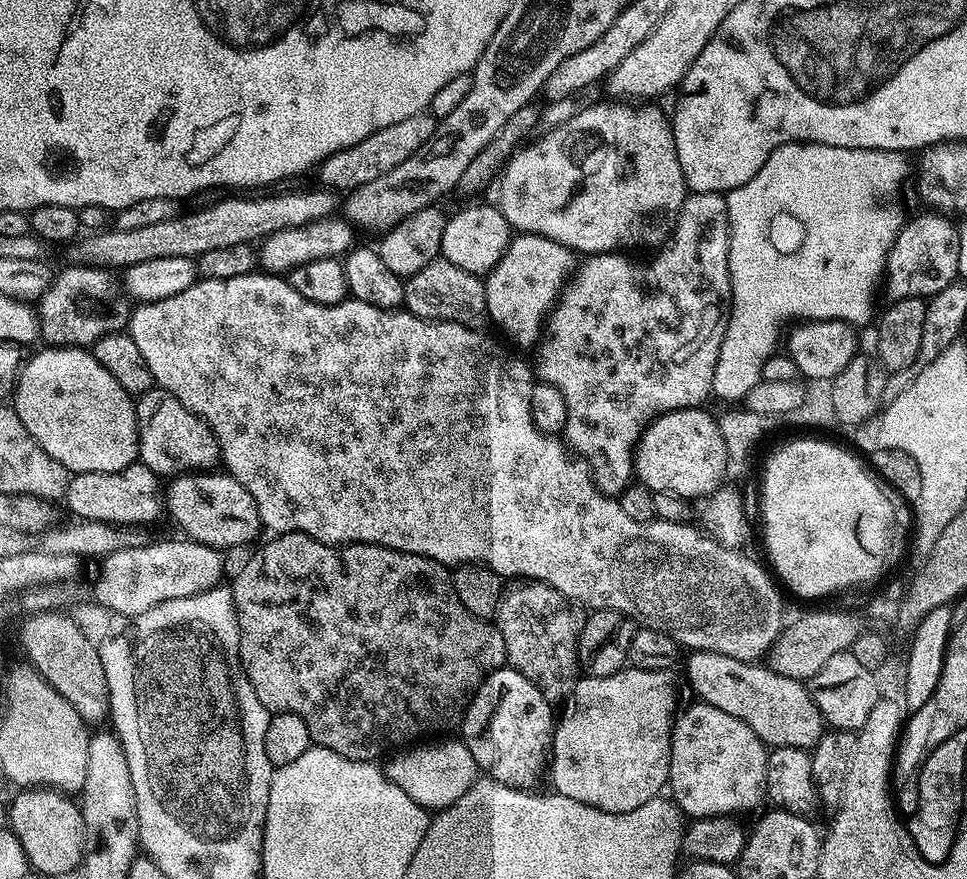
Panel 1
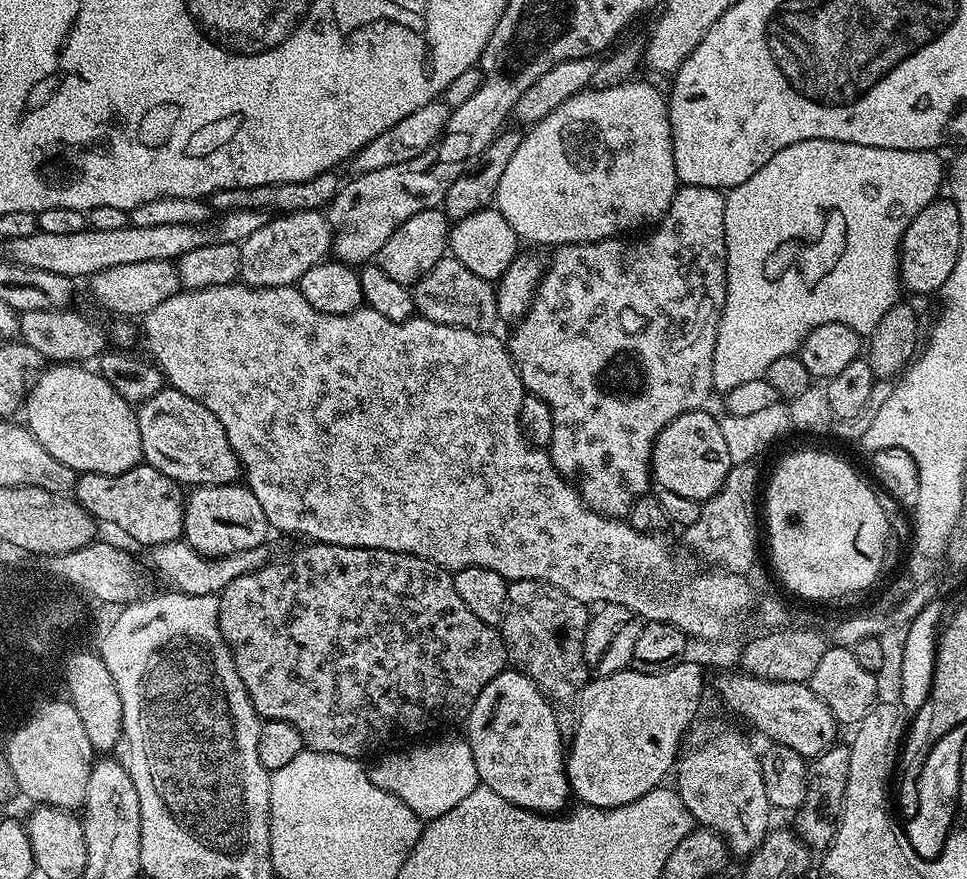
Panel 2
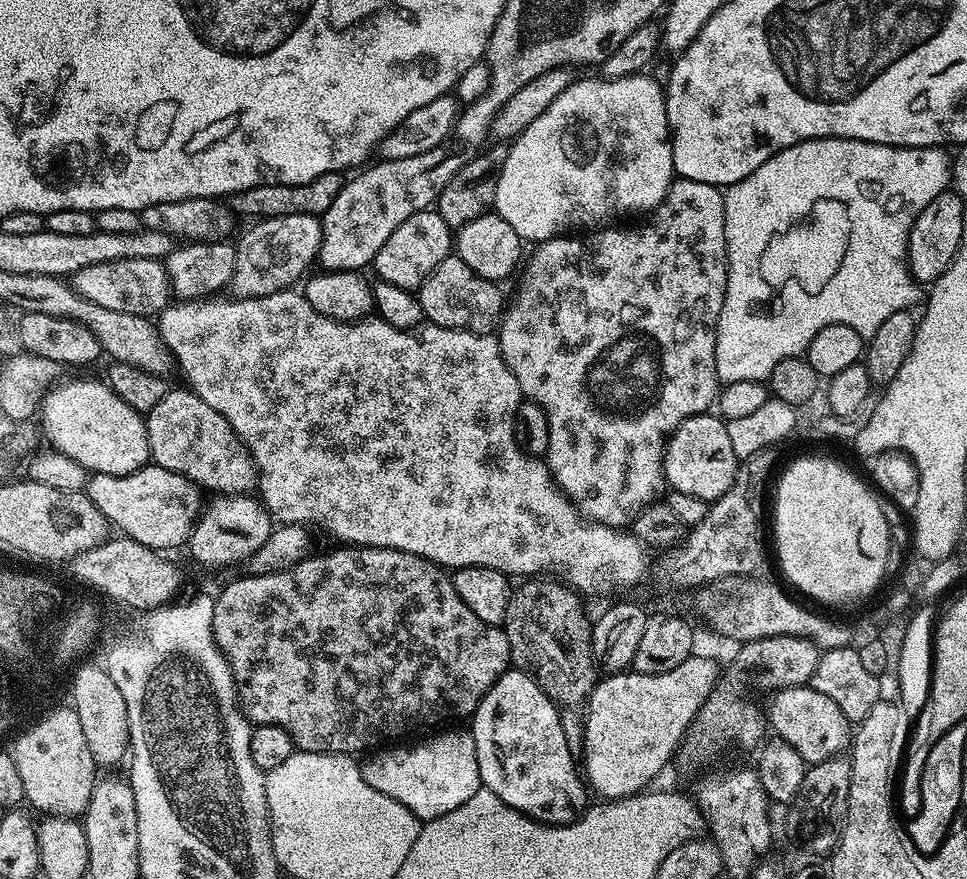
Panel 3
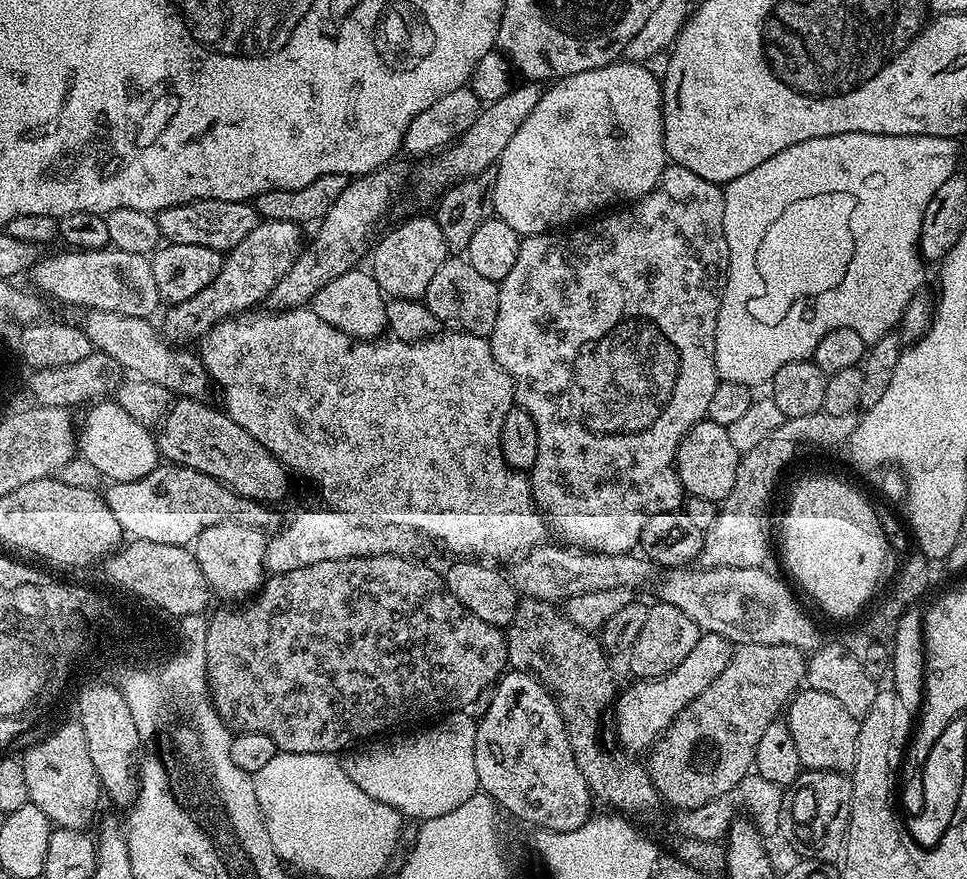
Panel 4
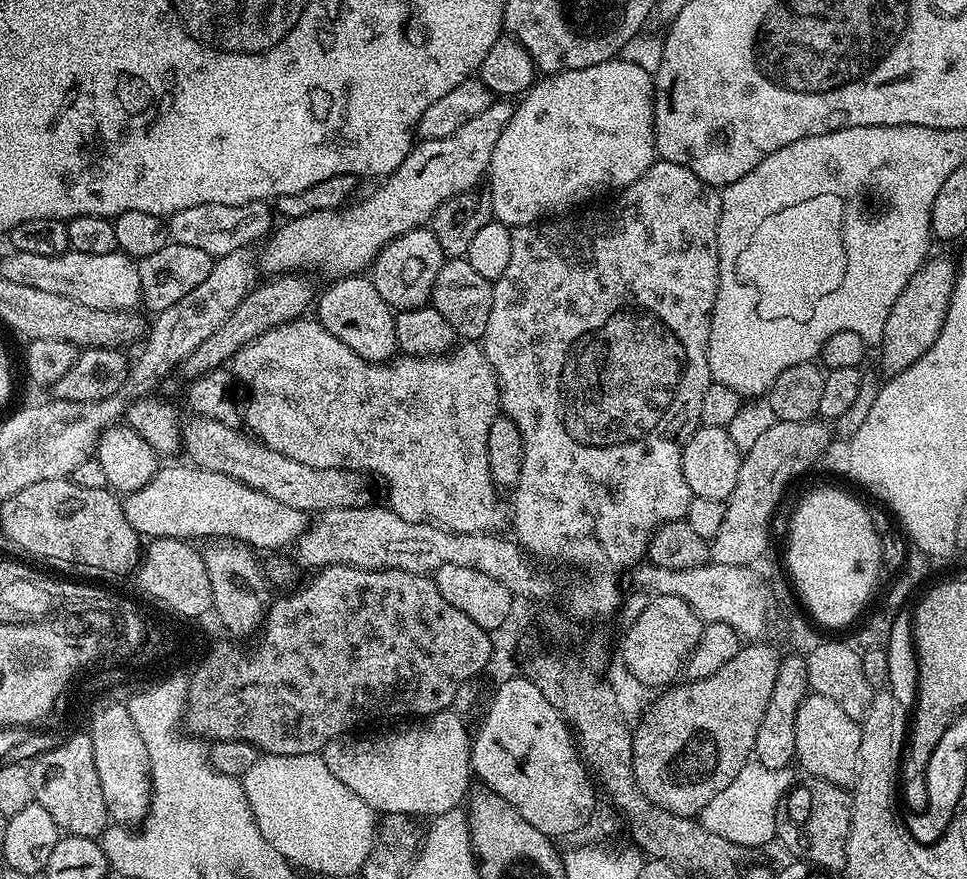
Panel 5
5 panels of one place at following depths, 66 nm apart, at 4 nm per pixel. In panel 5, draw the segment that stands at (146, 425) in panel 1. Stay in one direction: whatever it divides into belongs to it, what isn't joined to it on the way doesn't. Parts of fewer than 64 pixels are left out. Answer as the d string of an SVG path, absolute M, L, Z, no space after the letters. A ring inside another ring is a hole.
M195 414L189 415L183 421L180 430L180 443L182 445L183 455L188 455L187 459L191 461L197 468L205 468L210 470L214 474L226 474L230 478L234 478L238 482L242 482L246 486L250 486L254 490L258 490L262 494L270 494L270 498L274 498L277 502L283 502L285 506L294 506L294 510L302 510L309 514L319 514L322 512L328 512L331 508L362 508L373 503L372 500L372 488L368 485L369 477L363 472L349 472L347 468L315 468L314 466L306 466L306 462L294 462L294 458L286 458L282 454L278 454L278 450L270 450L270 446L266 446L261 440L256 439L255 436L249 434L247 431L241 430L239 432L236 428L231 428L231 423L223 420L215 420L209 416L198 416Z

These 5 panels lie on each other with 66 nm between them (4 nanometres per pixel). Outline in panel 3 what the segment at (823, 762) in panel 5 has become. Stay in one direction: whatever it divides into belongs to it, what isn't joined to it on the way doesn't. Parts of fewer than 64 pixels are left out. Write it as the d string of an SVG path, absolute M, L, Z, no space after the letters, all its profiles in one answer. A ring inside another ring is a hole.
M811 686L799 688L781 688L771 697L772 705L766 708L766 720L779 739L790 742L794 750L803 758L805 765L826 762L830 758L841 755L849 747L854 735L854 728L838 710L838 705L826 694L818 694Z

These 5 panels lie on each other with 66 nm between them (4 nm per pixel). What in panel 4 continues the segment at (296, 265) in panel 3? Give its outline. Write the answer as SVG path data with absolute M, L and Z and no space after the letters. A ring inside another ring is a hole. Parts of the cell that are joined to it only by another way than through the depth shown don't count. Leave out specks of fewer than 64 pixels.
M261 219L238 246L234 246L224 256L222 270L218 270L218 278L210 282L194 298L186 298L186 302L173 304L167 309L164 316L162 332L169 341L184 342L180 340L199 341L214 325L227 320L229 316L247 313L255 309L256 304L267 299L270 290L278 286L282 274L290 270L292 263L302 251L300 244L301 225L290 221L272 221Z

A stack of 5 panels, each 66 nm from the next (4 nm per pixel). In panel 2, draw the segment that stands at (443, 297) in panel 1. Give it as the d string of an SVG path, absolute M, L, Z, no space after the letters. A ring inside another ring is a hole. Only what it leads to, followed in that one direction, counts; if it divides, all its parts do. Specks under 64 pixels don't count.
M451 254L443 256L421 280L416 281L414 308L430 322L475 332L492 332L500 320L493 281L478 278L474 270L466 270L466 266Z

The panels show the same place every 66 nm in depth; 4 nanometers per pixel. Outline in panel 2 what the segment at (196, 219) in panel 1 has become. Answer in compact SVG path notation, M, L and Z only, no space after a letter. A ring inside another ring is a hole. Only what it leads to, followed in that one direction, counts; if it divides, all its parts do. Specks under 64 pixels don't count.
M250 209L225 211L216 224L216 236L211 227L187 224L186 226L134 226L129 223L122 230L98 230L83 228L78 234L46 234L35 232L30 238L14 238L3 245L3 255L14 264L21 264L34 270L50 270L62 278L84 276L90 278L93 273L108 270L110 266L126 266L126 262L175 262L182 254L198 250L207 244L239 244L250 238L266 219L263 211Z

